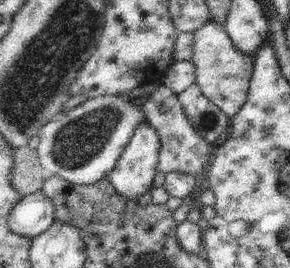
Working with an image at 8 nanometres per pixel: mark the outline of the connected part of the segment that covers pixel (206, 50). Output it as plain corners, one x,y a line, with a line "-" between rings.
213,20
196,32
193,60
198,66
198,83
203,92
229,117
237,117
251,96
256,75
256,58
238,49
228,29

